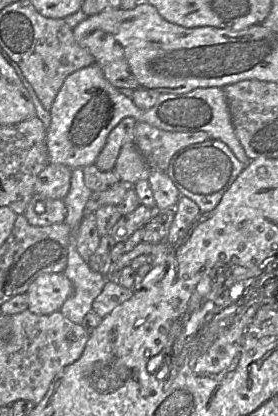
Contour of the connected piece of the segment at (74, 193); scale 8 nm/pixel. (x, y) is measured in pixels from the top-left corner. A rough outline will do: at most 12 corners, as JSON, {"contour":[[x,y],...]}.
{"contour":[[82,168],[73,169],[70,190],[63,198],[64,223],[75,230],[93,191]]}

